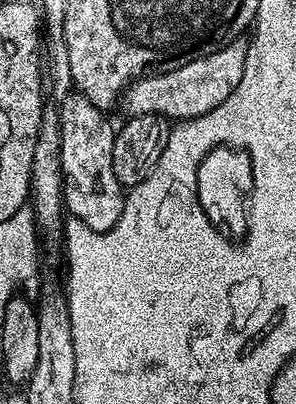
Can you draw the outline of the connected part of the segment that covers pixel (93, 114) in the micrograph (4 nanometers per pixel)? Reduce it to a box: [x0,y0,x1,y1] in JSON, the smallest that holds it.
[60,93,126,231]

